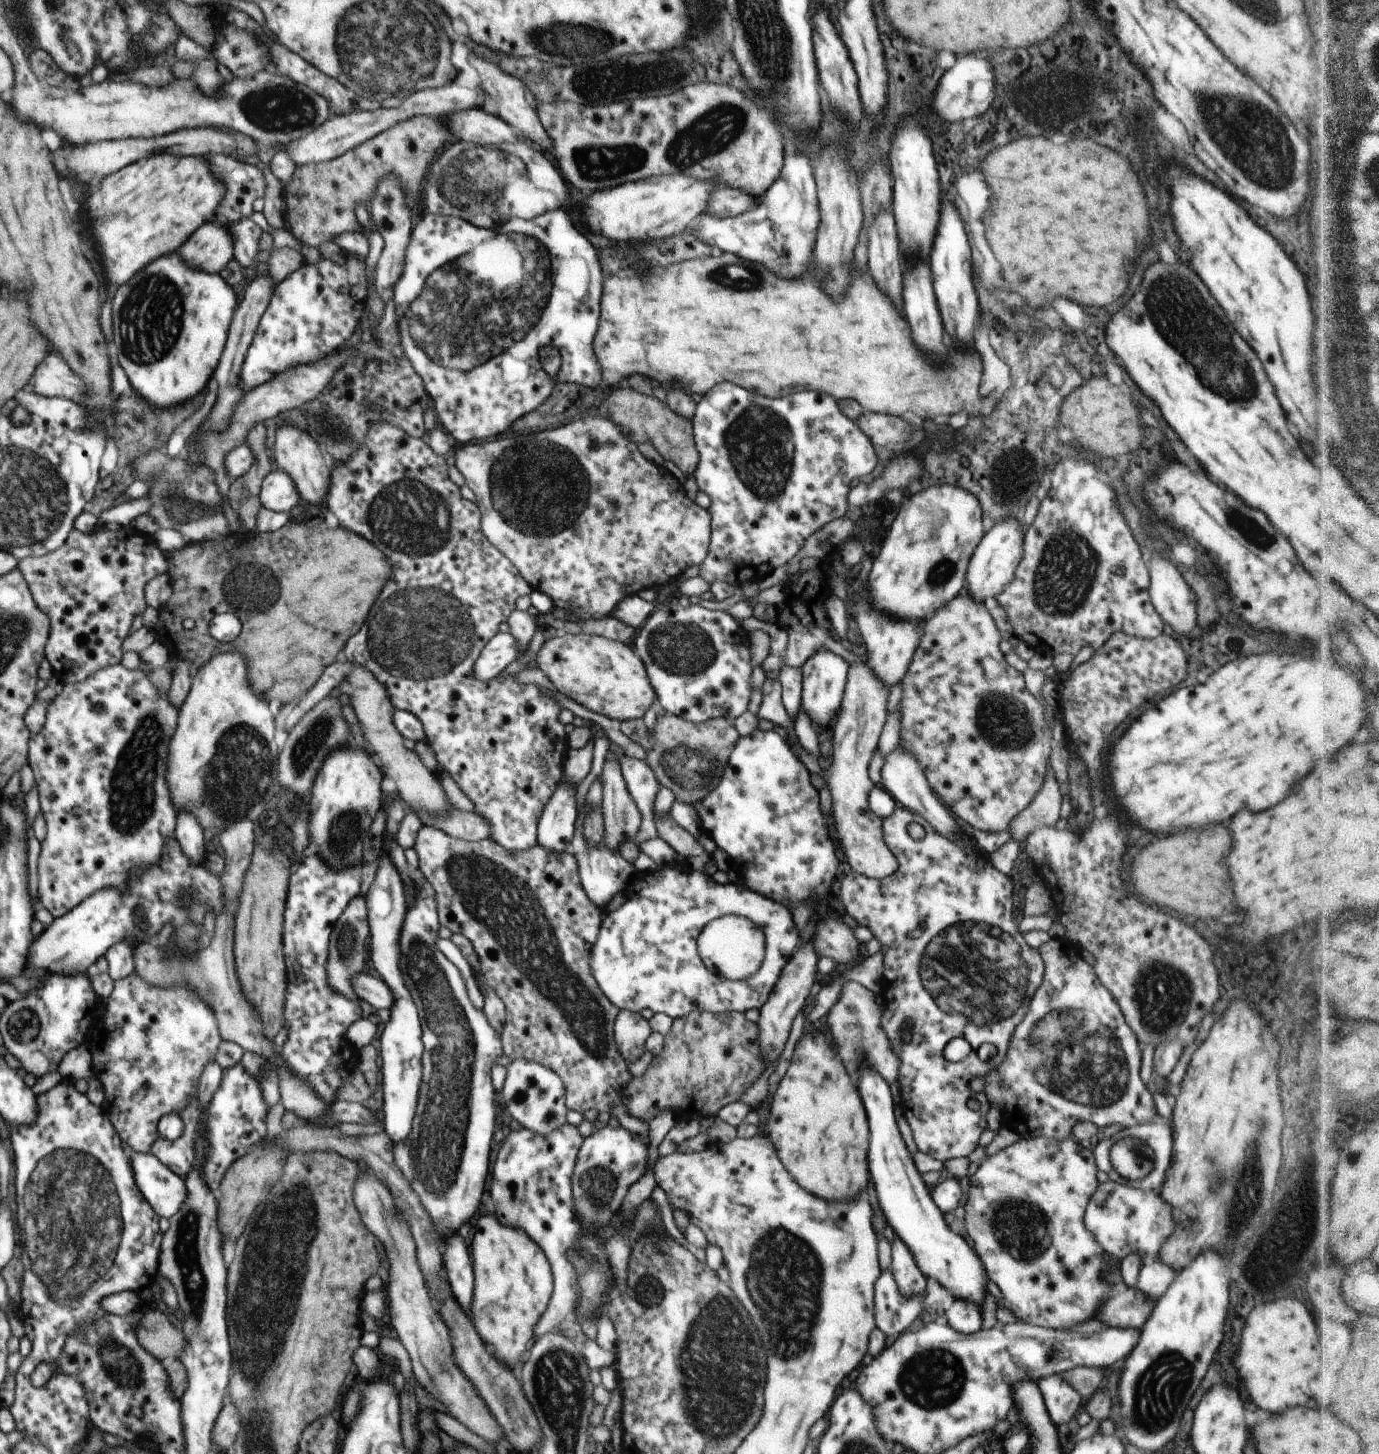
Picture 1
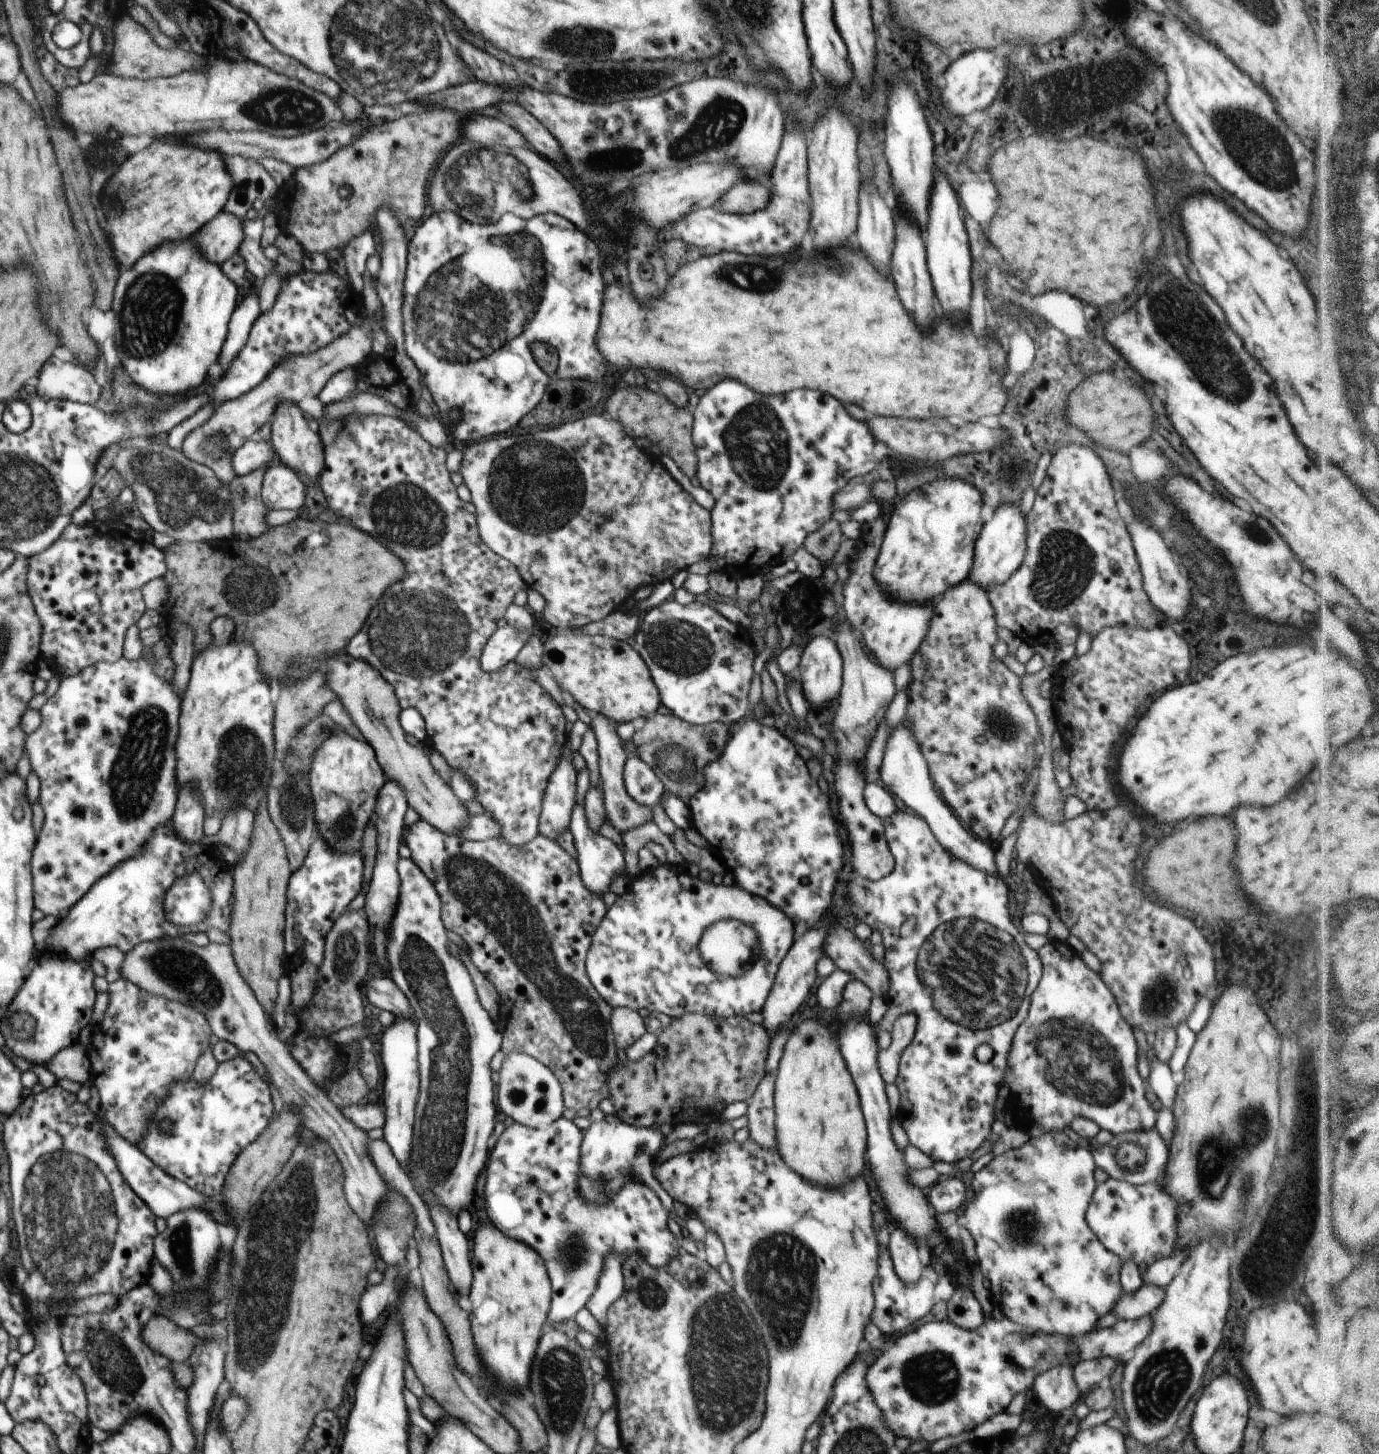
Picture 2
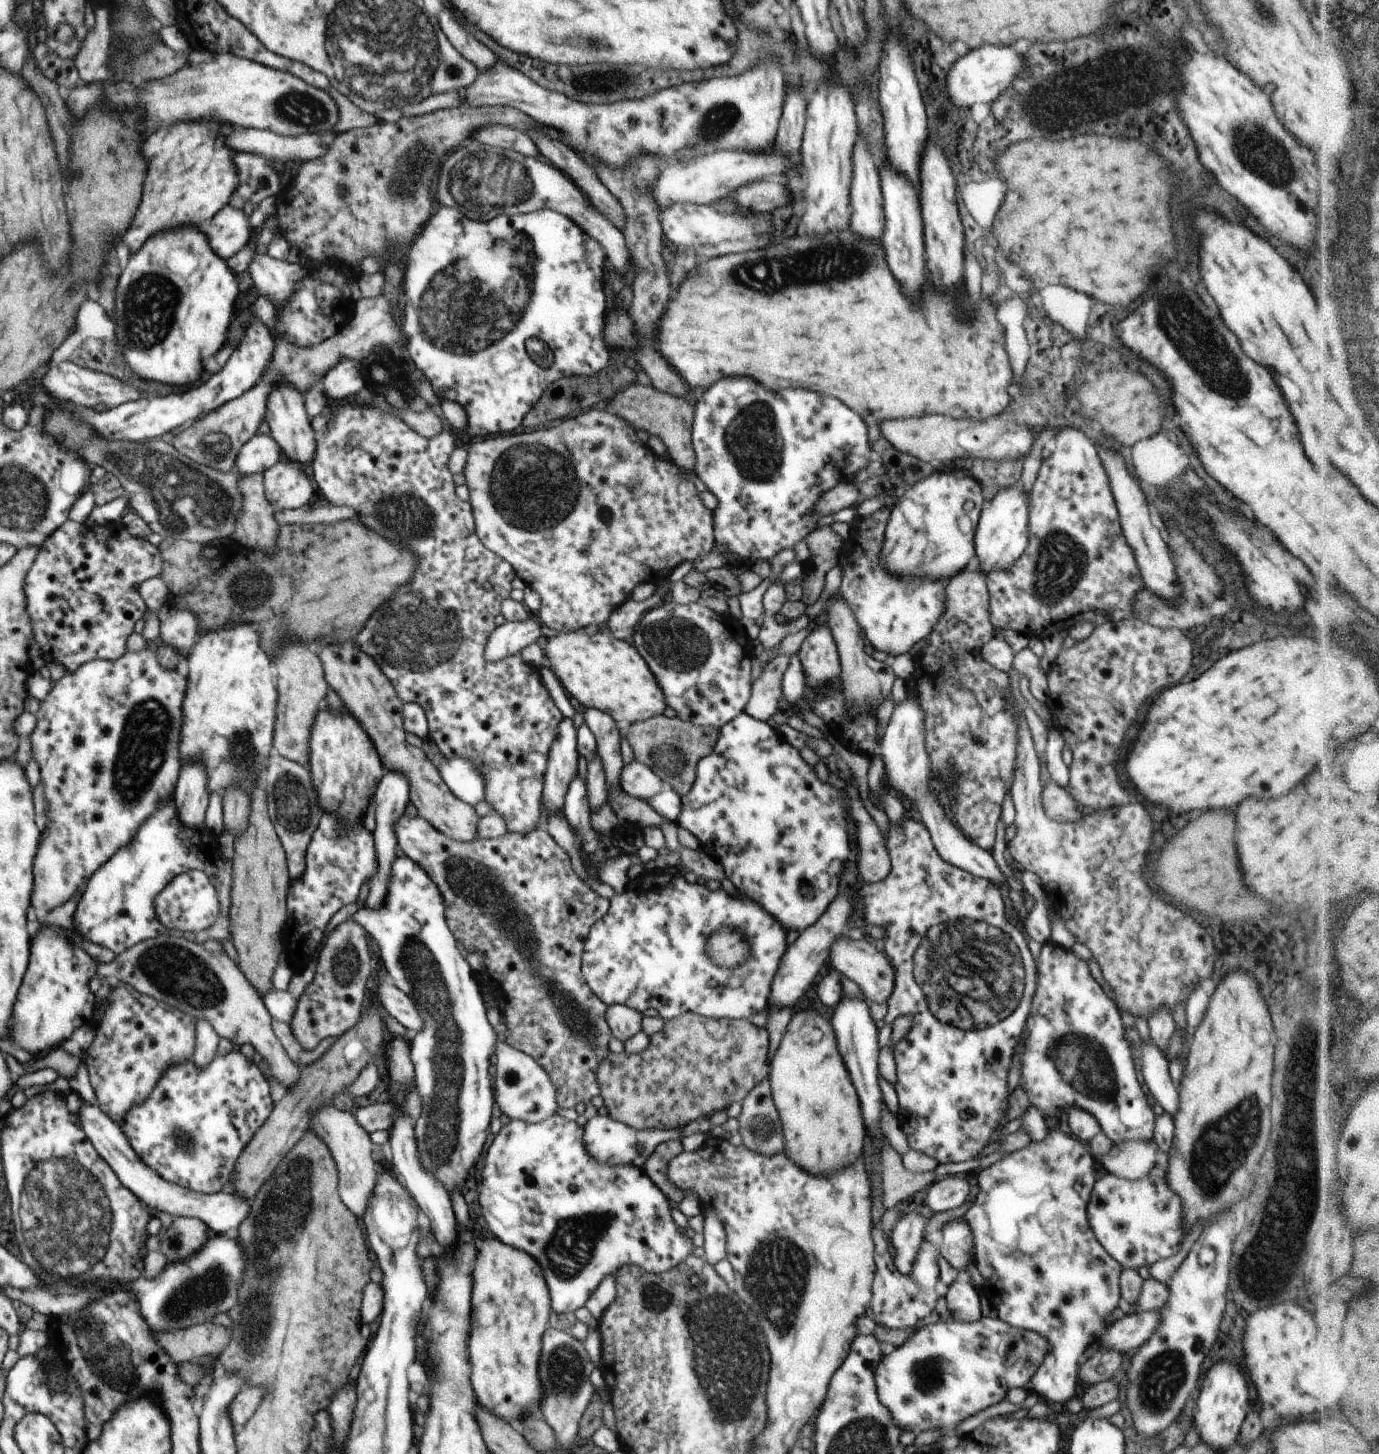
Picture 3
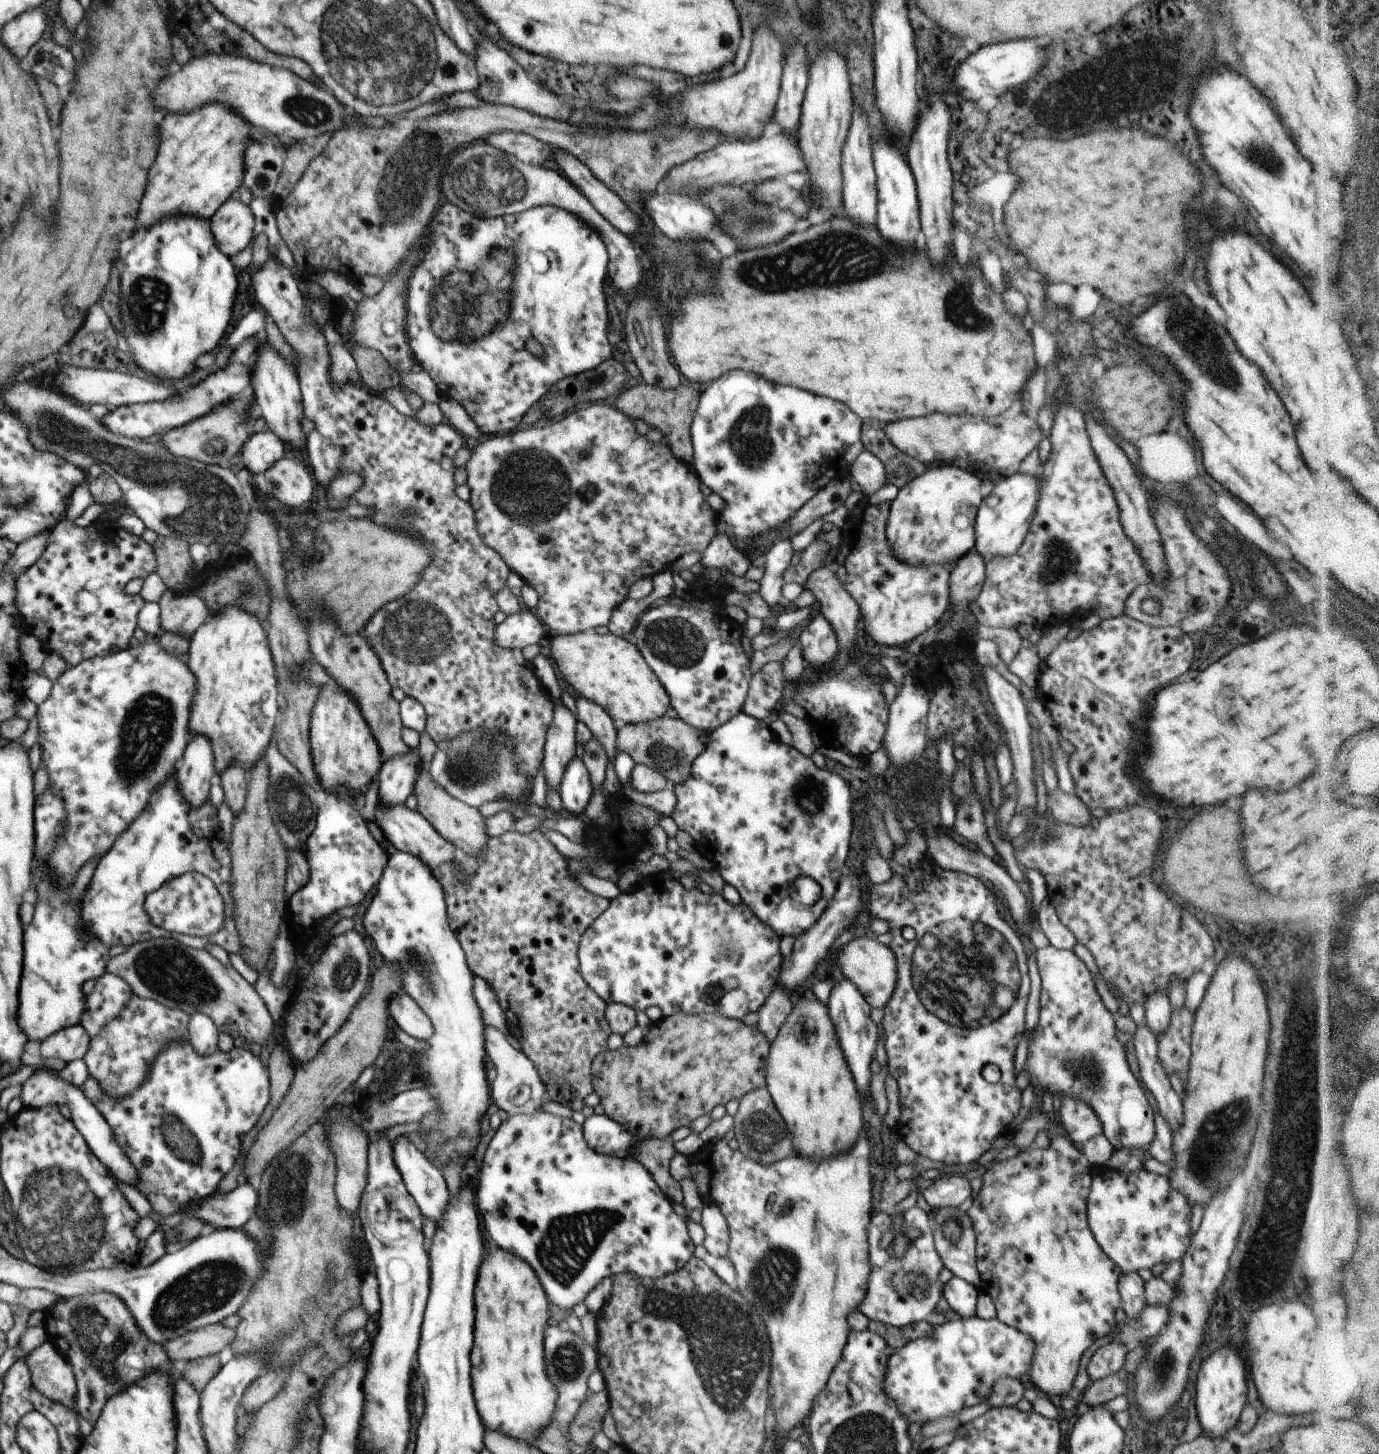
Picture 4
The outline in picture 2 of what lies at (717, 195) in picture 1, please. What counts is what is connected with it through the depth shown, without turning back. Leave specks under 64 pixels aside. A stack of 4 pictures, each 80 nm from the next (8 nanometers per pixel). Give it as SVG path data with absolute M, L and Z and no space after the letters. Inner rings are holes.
M742 181L731 186L720 198L716 208L730 214L753 213L762 210L771 199L768 184Z

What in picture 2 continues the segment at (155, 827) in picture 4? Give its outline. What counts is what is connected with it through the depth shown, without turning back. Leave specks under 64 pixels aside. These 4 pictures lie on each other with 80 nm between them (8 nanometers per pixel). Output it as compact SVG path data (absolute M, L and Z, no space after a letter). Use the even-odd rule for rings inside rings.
M168 821L164 826L159 826L154 831L144 848L135 856L120 863L112 872L99 878L87 893L68 912L60 918L46 939L46 948L52 953L64 955L75 961L92 960L92 954L98 949L118 947L127 953L131 947L144 941L154 941L163 934L178 937L189 932L206 932L210 928L227 933L231 926L230 898L233 896L233 866L223 861L218 856L216 844L210 843L207 838L200 843L188 844L183 841L173 829L173 824ZM191 872L198 872L211 892L211 909L205 919L195 925L175 925L167 921L163 907L165 894L174 884L175 880L185 877Z

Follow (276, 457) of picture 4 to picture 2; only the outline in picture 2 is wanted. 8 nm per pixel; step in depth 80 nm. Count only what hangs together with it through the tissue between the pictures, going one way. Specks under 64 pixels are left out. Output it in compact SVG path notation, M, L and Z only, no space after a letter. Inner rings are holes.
M255 437L245 442L231 454L230 460L236 476L245 475L260 467L275 463L274 450L270 443Z

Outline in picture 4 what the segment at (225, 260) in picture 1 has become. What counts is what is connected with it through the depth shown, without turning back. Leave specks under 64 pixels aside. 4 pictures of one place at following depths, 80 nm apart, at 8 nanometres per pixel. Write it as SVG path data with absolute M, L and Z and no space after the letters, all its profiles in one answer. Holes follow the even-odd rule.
M228 199L208 220L218 250L229 259L254 238L254 215L239 199Z

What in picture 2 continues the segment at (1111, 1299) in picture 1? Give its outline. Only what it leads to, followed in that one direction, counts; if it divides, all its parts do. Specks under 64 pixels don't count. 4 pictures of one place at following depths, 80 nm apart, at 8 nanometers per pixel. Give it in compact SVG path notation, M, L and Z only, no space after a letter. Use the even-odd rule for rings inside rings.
M1144 1283L1132 1294L1123 1293L1111 1308L1113 1313L1107 1322L1127 1321L1151 1315L1164 1300L1165 1289Z

